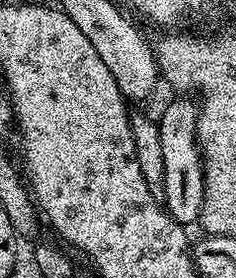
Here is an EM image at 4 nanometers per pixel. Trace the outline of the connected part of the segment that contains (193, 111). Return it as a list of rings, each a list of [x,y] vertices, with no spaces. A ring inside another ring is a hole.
[[[175,97],[175,100],[168,105],[163,111],[163,116],[158,116],[157,122],[159,124],[159,132],[161,133],[161,161],[163,162],[163,198],[162,203],[165,206],[165,210],[172,215],[178,223],[184,225],[198,224],[199,214],[203,208],[203,194],[205,193],[205,185],[203,184],[203,161],[199,153],[199,143],[195,140],[195,125],[199,122],[199,107],[196,104],[191,104],[187,97]]]

